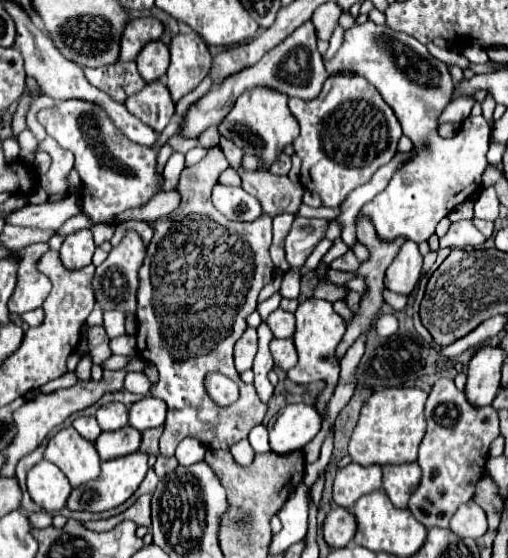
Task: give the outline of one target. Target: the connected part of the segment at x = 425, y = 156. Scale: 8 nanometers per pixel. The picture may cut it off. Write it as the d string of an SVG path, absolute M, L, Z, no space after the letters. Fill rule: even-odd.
M371 20L345 30L343 46L325 64L325 68L329 76L355 74L375 86L399 118L403 134L409 136L419 150L417 156L391 178L389 186L363 206L361 214L373 220L377 234L385 240L393 240L397 236L405 236L417 244L429 240L439 220L481 186L481 174L488 165L486 155L491 132L486 120L483 116L479 120L469 116L454 138L441 138L435 132L435 126L441 110L451 100L453 88L447 64L441 60L435 64L427 46L409 34L399 34ZM461 190L465 190L465 194L459 194Z

